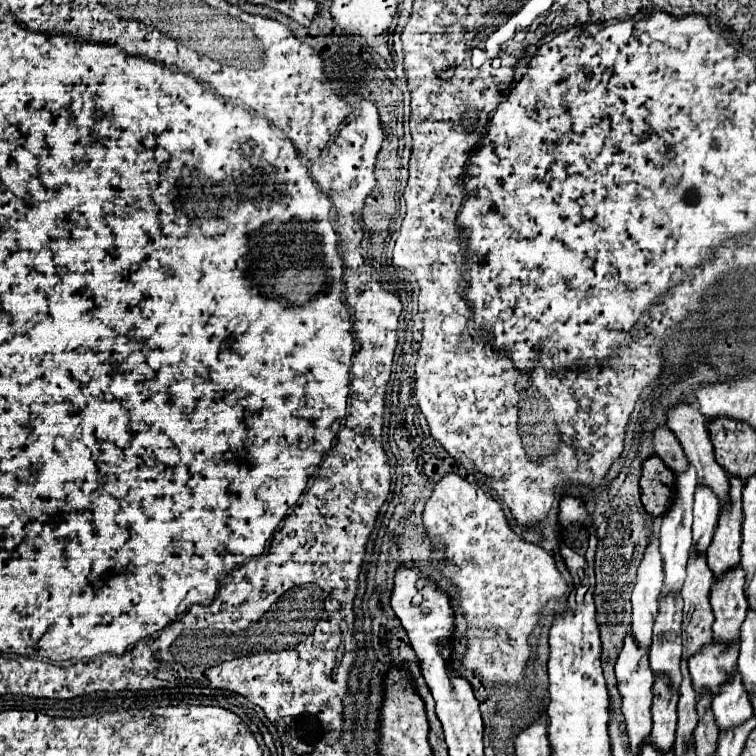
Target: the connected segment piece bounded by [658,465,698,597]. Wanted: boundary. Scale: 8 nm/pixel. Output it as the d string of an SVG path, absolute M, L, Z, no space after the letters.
M690 469L684 471L682 475L676 475L676 497L670 507L670 511L662 517L660 525L660 553L662 553L662 563L664 563L664 587L660 595L678 595L684 579L686 579L686 563L690 555L690 545L692 545L692 503L694 503L694 491L696 491L696 471Z

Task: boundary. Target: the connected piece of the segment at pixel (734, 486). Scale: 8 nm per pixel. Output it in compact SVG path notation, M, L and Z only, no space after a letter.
M730 477L730 505L722 511L712 545L708 547L708 567L714 577L722 577L740 563L740 525L742 525L742 487L744 483L736 477Z

